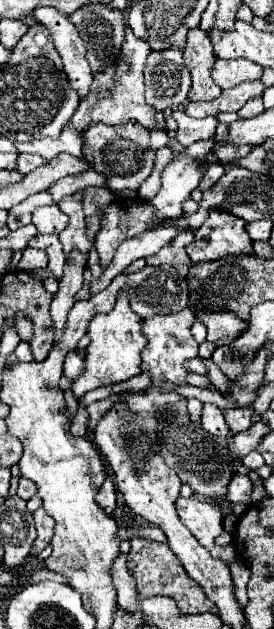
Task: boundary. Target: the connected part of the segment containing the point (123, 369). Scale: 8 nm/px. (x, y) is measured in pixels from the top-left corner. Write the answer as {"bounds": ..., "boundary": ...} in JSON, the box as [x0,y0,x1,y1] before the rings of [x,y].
{"bounds":[72,289,144,399],"boundary":[[[120,289],[116,305],[108,313],[96,313],[88,325],[90,345],[86,347],[86,371],[78,381],[72,383],[72,393],[80,399],[84,393],[98,389],[102,385],[112,385],[126,381],[140,373],[140,349],[144,347],[144,337],[140,337],[140,317],[130,307],[128,289]]]}

